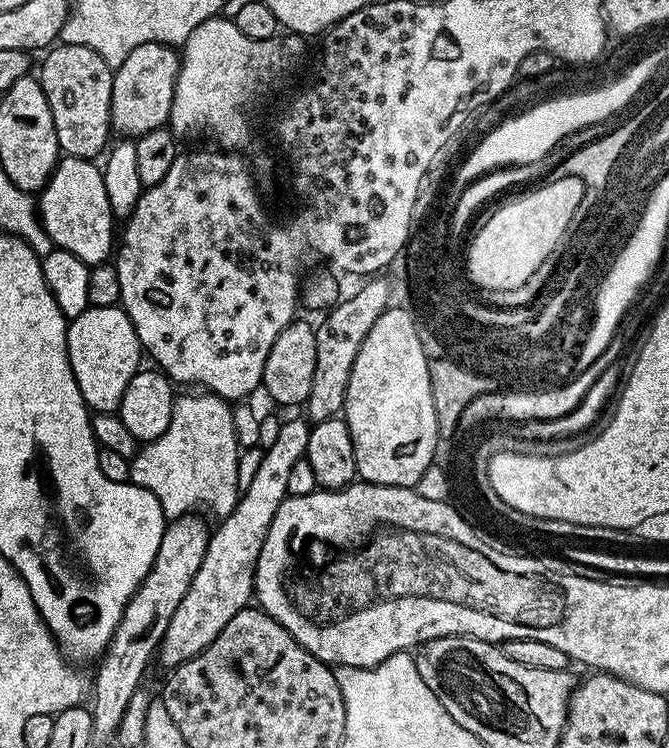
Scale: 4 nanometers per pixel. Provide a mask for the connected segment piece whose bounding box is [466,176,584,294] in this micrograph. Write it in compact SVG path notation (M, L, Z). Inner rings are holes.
M562 177L533 187L532 192L524 192L517 200L504 204L480 229L472 240L472 245L467 245L468 264L466 260L466 275L477 288L485 288L493 294L501 294L506 290L513 290L522 285L527 279L537 275L536 271L548 260L548 255L556 252L556 243L562 238L566 228L582 202L584 186L577 177Z

